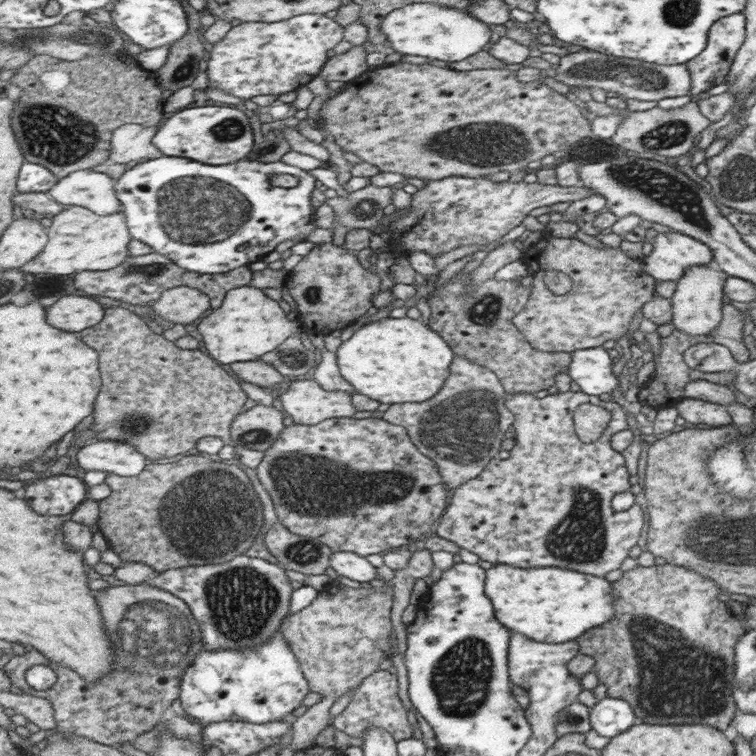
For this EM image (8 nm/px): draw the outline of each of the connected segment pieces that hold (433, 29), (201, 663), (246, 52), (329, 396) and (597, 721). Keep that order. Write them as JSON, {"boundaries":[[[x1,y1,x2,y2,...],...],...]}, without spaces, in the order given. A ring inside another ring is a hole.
{"boundaries":[[[413,3,392,10,379,21,379,30,393,52,421,58,457,62,478,54,489,40,485,22,469,16,464,9,445,8,441,4]],[[279,628,269,640,245,650,227,648,209,651,204,648,183,675,180,702,187,716,207,724,227,720,267,724,277,720,287,722,307,692,310,690,299,670,298,660]],[[302,14,279,22,241,22,230,27,227,36,209,47,207,60,208,88,223,89,240,100,261,94,285,94,289,90,306,85,325,66,327,50,331,50,341,40,341,26,333,18,325,15]],[[303,379,292,381,291,385,281,396,279,396,279,406,283,408,283,413,291,418,295,424,314,425,321,423,325,419,351,418,355,407,350,394,345,392,329,392,322,390,313,380]],[[605,697,589,709,590,729,611,738,637,722,632,708,624,700]]]}

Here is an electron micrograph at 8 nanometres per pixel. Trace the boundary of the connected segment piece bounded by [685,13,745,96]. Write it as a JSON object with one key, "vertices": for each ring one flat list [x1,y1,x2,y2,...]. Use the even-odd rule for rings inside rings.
{"vertices":[[742,13,723,16,711,24,706,36,705,48,685,63,687,69,689,69,690,95,700,95,711,86,717,86,717,84,724,82,729,67,733,64,733,55,745,38,744,26,745,18]]}

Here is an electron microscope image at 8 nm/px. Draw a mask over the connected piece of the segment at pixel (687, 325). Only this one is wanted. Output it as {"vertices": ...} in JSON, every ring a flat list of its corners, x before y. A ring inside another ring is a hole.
{"vertices":[[713,265,689,266,679,280,676,280,676,287,669,302,671,302,670,323,673,329,687,335,701,337,709,335,721,323,721,286,723,281,727,279,722,271,719,271]]}

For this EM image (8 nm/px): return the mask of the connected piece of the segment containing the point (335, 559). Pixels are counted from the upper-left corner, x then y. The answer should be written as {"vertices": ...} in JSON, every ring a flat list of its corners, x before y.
{"vertices":[[333,552,329,555,329,567,355,582,377,583,376,568,362,556,353,552]]}

